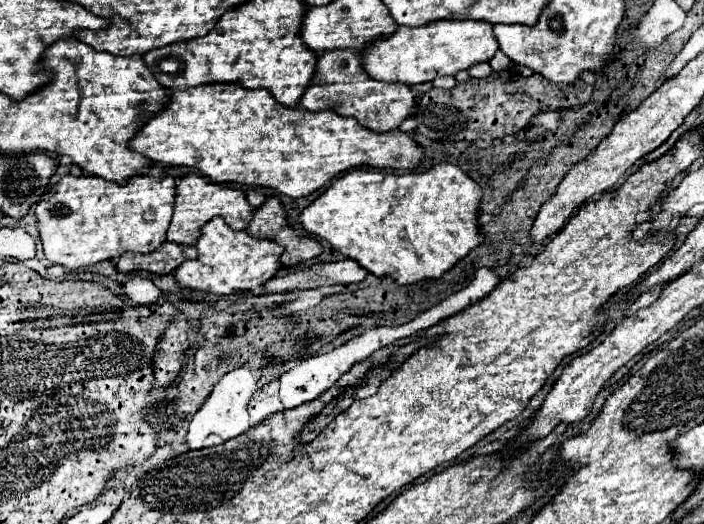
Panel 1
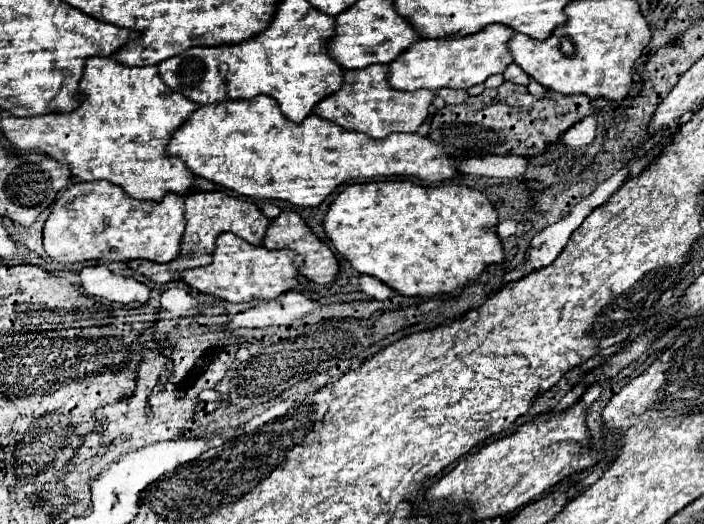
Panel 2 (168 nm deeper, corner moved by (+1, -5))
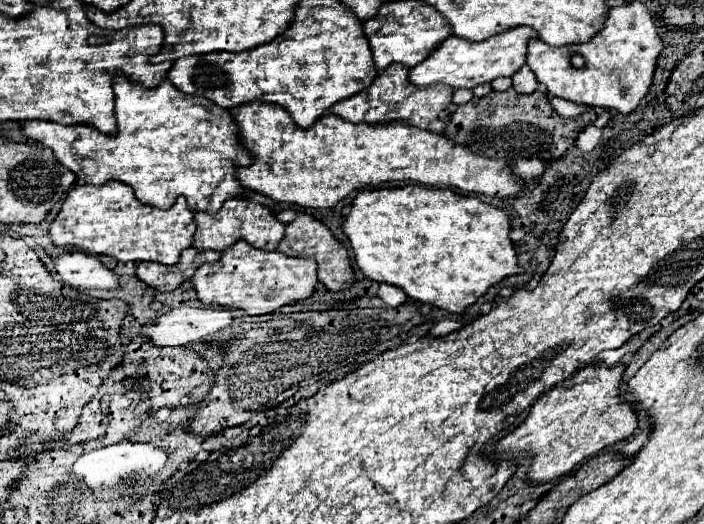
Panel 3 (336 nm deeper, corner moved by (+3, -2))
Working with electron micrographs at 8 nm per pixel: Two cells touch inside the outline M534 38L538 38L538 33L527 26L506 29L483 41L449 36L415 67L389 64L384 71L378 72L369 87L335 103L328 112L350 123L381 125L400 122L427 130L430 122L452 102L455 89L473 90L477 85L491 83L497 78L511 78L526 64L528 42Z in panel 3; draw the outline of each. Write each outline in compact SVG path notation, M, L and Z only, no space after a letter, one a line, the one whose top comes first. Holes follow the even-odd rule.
M517 26L483 41L466 41L460 37L449 36L439 46L429 52L421 63L410 67L409 82L416 88L430 87L441 83L455 89L472 89L483 83L491 83L502 77L512 77L526 64L528 42L538 38L538 33L527 26Z
M401 63L389 64L384 71L378 72L369 87L335 103L328 112L350 123L381 125L400 122L427 130L430 122L437 119L439 113L452 102L454 89L441 83L430 87L416 88L409 82L409 69L410 67L405 67Z

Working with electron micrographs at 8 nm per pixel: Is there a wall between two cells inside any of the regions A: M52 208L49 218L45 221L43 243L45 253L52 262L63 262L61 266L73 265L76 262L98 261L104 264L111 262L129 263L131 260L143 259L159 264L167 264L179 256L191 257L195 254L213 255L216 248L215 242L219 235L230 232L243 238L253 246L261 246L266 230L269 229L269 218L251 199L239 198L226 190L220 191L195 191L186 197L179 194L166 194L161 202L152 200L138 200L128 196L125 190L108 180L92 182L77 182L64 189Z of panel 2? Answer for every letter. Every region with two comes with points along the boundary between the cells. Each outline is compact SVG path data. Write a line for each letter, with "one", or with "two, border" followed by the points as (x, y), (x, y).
A: two, border (185, 197), (185, 226), (180, 242), (181, 254)

